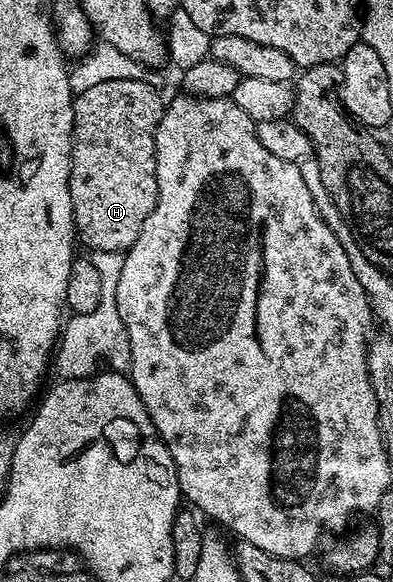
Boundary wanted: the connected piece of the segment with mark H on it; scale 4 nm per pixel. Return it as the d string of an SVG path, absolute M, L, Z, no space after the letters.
M118 79L98 83L73 99L73 158L69 164L69 190L76 236L92 252L127 251L139 239L147 215L155 211L159 195L155 131L163 112L162 94L147 82Z

